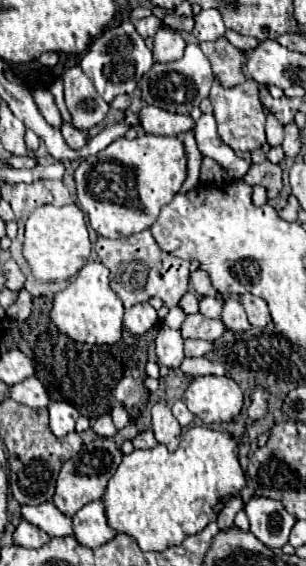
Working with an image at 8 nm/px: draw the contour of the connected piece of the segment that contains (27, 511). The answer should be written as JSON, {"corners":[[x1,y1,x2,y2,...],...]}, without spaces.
{"corners":[[52,503,42,505,24,505,22,517,32,525,46,531,50,537,66,537,72,535,72,519,62,515]]}

